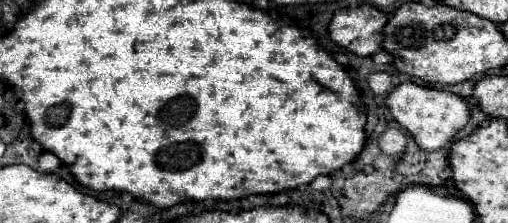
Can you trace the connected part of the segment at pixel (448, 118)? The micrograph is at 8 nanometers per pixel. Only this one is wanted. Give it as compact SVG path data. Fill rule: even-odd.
M400 83L386 97L386 107L390 109L394 121L398 121L406 131L410 131L416 145L424 151L436 151L436 149L450 145L456 133L470 119L470 107L462 97L448 93L448 91L436 91L430 87L422 87L416 83Z

